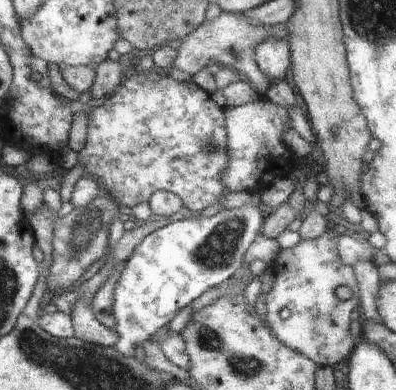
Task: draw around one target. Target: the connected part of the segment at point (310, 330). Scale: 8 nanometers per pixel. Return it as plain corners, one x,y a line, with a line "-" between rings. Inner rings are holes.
329,225
329,229
317,237
299,241
293,250
280,250
271,266
275,283
267,293
266,324
273,335
285,345
318,367
332,367
351,355
357,340
350,334
351,313
360,306
360,292
353,267
341,263
337,253
337,241
341,229
-
345,286
351,289
353,297
341,301
336,289

